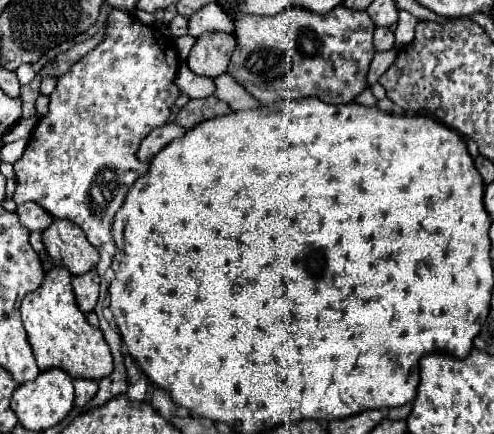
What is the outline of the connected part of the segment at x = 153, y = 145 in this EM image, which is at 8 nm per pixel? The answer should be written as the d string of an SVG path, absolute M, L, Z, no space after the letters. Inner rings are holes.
M165 123L157 129L153 129L145 139L143 143L139 145L139 151L137 151L137 159L143 159L143 161L151 161L151 157L155 153L159 153L167 143L171 143L173 139L177 137L183 137L185 135L185 129L175 125L175 123Z

